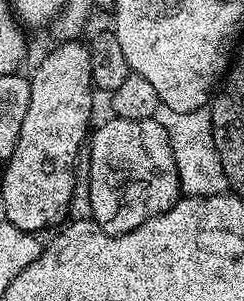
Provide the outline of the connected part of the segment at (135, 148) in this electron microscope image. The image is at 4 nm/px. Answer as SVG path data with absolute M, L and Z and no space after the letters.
M112 116L99 130L90 134L91 162L89 163L89 183L85 186L87 201L91 204L90 216L96 225L107 233L128 233L141 223L169 211L181 196L177 163L169 147L167 132L159 119L121 119Z

